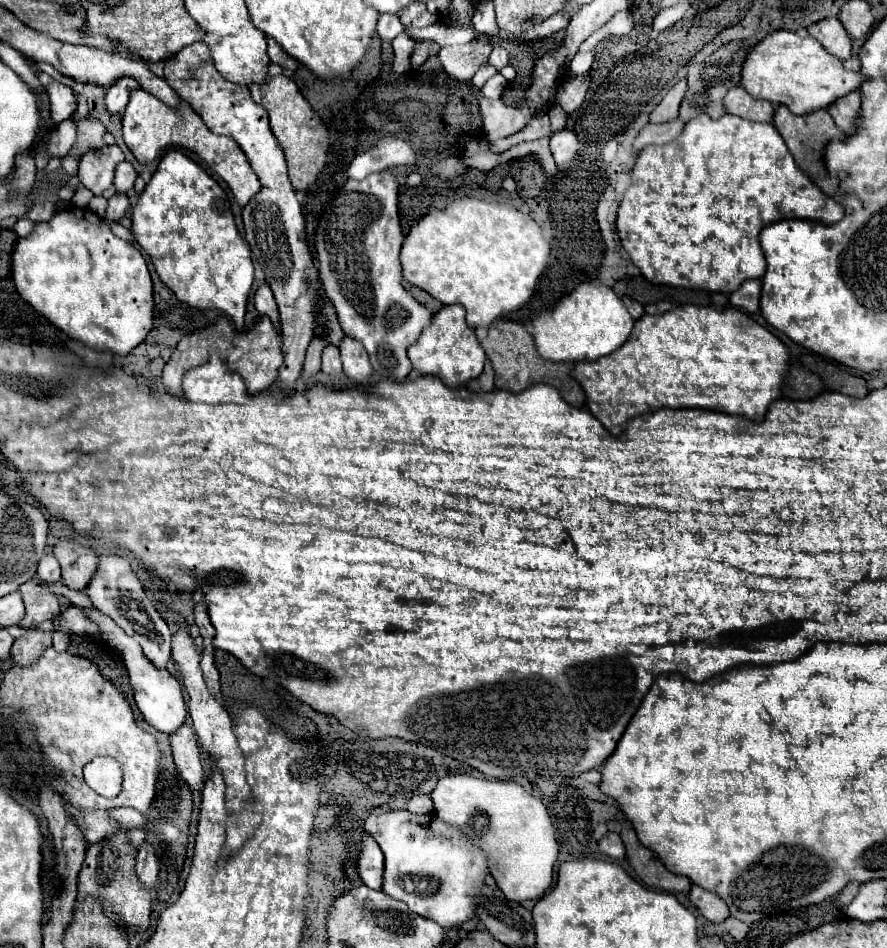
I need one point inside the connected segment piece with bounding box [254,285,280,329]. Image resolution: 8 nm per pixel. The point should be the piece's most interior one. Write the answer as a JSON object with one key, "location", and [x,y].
{"location":[265,305]}

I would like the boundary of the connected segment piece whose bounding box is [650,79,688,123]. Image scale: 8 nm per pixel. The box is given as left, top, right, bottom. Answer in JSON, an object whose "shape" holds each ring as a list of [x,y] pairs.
{"shape":[[[686,79],[678,81],[670,91],[668,95],[658,103],[658,107],[650,113],[650,123],[666,123],[666,121],[672,121],[674,117],[678,117],[678,107],[686,95]]]}

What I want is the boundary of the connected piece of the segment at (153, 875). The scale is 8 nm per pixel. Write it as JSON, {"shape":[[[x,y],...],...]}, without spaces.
{"shape":[[[140,845],[136,855],[136,871],[144,887],[154,887],[158,879],[158,859],[152,845]]]}

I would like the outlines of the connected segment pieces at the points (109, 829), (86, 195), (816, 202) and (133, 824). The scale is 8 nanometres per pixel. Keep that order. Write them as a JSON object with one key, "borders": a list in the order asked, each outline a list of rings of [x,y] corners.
{"borders":[[[[70,807],[70,815],[72,819],[80,825],[84,837],[88,843],[100,843],[110,835],[116,835],[120,831],[120,827],[116,825],[116,821],[106,813],[106,811],[96,811],[96,813],[84,813]]],[[[80,185],[71,200],[71,204],[74,207],[86,208],[92,197],[92,192],[86,189],[83,185]]],[[[700,113],[698,117],[694,117],[686,123],[684,131],[674,141],[670,141],[666,145],[648,145],[648,147],[644,147],[640,151],[638,161],[636,161],[630,175],[632,175],[632,183],[630,183],[630,187],[626,189],[626,193],[620,201],[616,229],[618,229],[620,243],[626,249],[626,253],[630,255],[632,263],[636,267],[640,267],[642,275],[650,283],[656,283],[656,285],[672,285],[672,287],[732,293],[746,279],[762,279],[762,275],[766,273],[764,253],[762,253],[762,249],[758,249],[758,235],[766,225],[776,223],[776,221],[784,221],[784,219],[806,219],[806,221],[820,221],[824,225],[832,225],[832,223],[836,223],[844,217],[844,207],[840,203],[836,203],[832,197],[828,197],[826,193],[820,193],[820,189],[812,183],[812,179],[806,173],[800,171],[800,167],[796,165],[792,153],[784,145],[784,139],[776,131],[776,127],[772,127],[772,123],[756,123],[756,121],[748,121],[748,119],[730,115],[730,113],[722,115],[720,119],[712,119],[706,113]]],[[[112,809],[112,811],[108,811],[108,813],[118,821],[120,827],[142,829],[142,827],[146,827],[146,823],[148,823],[146,815],[140,813],[140,811],[136,811],[136,809]]]]}

